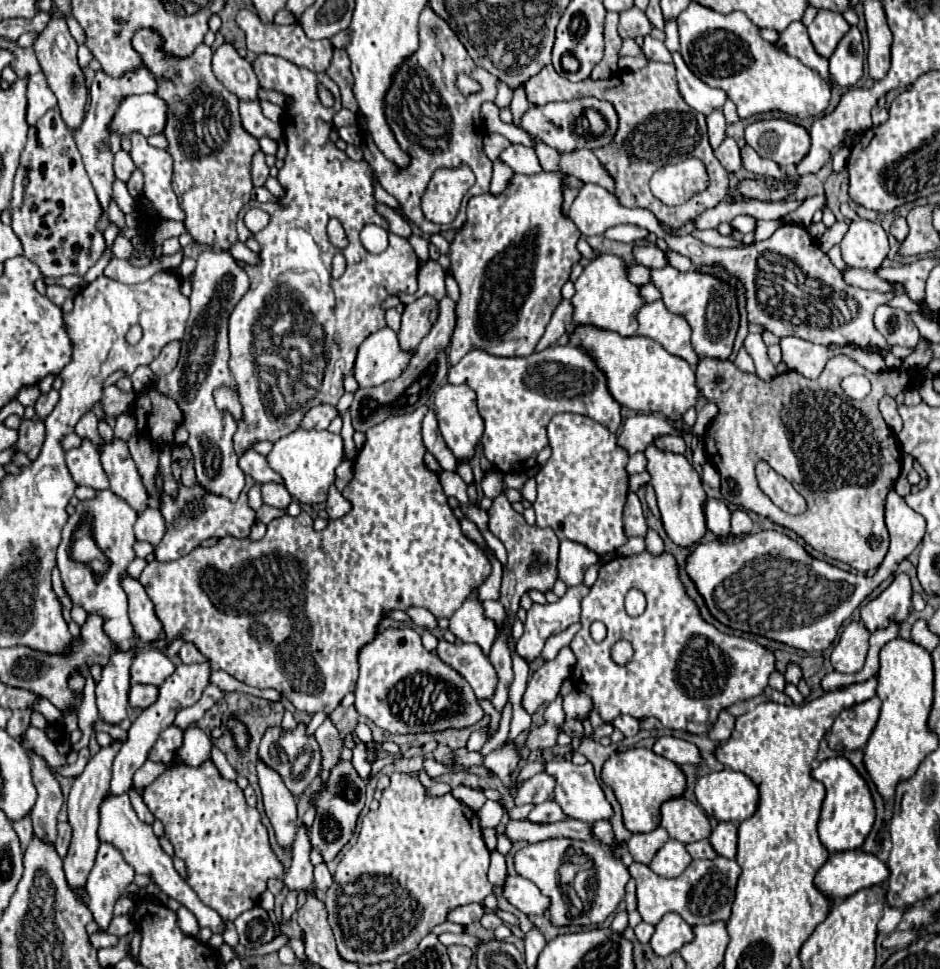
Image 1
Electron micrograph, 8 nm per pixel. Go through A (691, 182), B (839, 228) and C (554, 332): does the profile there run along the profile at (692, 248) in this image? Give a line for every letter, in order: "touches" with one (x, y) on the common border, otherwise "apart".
A: apart
B: touches (820, 247)
C: apart

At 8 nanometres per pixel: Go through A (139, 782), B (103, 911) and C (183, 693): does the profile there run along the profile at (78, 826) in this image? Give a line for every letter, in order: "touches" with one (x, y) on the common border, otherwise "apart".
A: apart
B: touches (93, 865)
C: touches (110, 769)

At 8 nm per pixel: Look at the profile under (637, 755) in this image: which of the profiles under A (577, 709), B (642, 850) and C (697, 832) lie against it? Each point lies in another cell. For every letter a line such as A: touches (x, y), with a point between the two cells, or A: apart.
A: apart
B: touches (646, 832)
C: touches (661, 806)

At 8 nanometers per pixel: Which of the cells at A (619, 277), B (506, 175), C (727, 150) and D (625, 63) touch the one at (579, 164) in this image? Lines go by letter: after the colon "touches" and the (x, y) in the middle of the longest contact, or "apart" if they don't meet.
A: apart
B: apart
C: apart
D: apart

